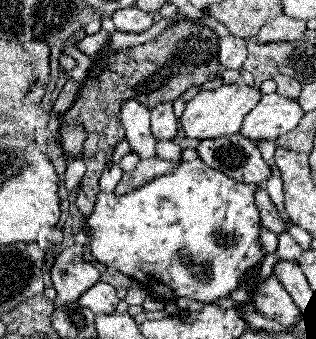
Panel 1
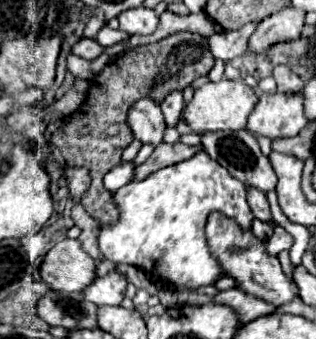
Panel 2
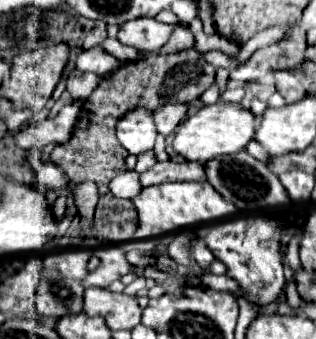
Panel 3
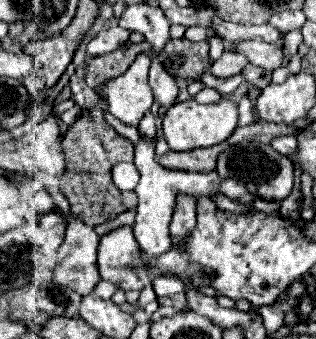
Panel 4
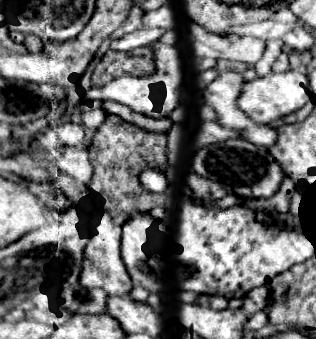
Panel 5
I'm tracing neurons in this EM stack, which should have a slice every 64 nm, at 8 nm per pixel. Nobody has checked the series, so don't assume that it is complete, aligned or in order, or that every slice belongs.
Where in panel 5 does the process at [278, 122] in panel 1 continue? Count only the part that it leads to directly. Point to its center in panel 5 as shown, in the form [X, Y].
[269, 98]

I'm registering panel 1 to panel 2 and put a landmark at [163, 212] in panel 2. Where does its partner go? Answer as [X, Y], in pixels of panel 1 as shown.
[160, 223]

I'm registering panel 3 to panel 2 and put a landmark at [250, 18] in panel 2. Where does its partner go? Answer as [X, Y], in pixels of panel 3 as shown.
[258, 32]

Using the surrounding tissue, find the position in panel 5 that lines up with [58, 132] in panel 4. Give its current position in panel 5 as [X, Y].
[79, 133]

